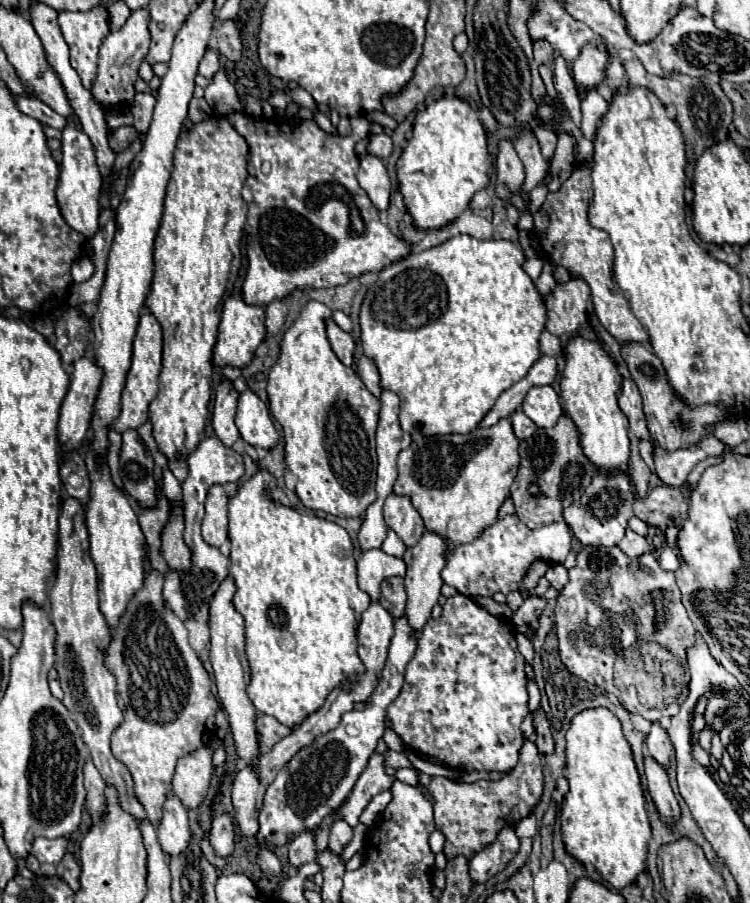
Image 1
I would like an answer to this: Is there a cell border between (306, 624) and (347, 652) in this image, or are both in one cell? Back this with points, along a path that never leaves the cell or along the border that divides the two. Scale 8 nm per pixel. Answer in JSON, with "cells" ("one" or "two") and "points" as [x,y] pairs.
{"cells":"one","points":[[334,634],[343,648]]}

